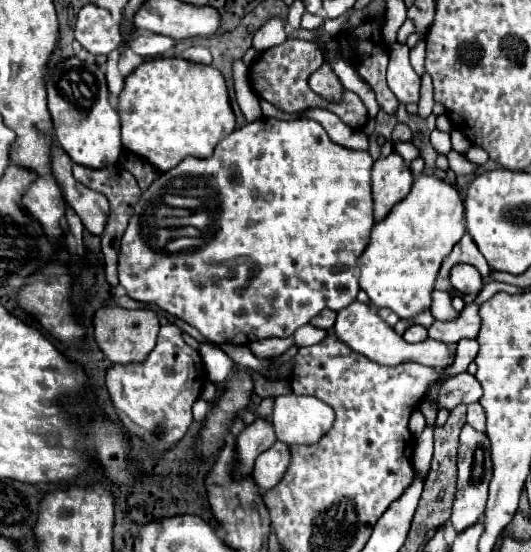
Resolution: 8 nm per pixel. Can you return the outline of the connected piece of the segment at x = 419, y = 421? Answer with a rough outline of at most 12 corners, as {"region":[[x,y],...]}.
{"region":[[414,410],[409,420],[410,432],[418,437],[426,426],[420,410]]}

